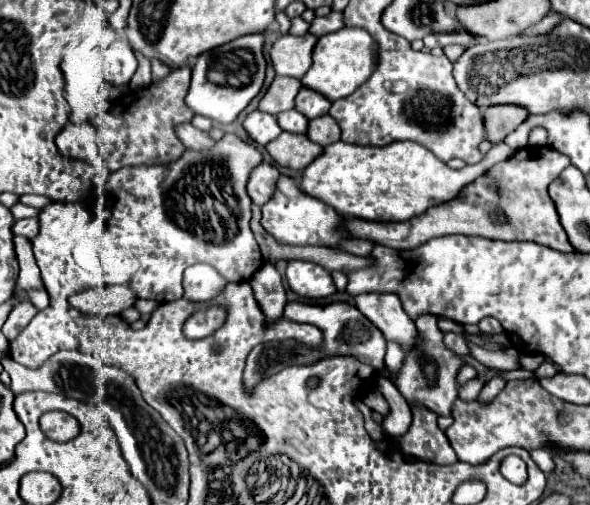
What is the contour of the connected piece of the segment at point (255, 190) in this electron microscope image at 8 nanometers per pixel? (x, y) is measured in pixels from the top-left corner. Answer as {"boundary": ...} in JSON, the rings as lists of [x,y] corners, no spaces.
{"boundary":[[[262,163],[252,171],[250,181],[248,181],[248,195],[254,201],[254,205],[262,207],[272,199],[278,179],[280,179],[278,169],[268,163]]]}

